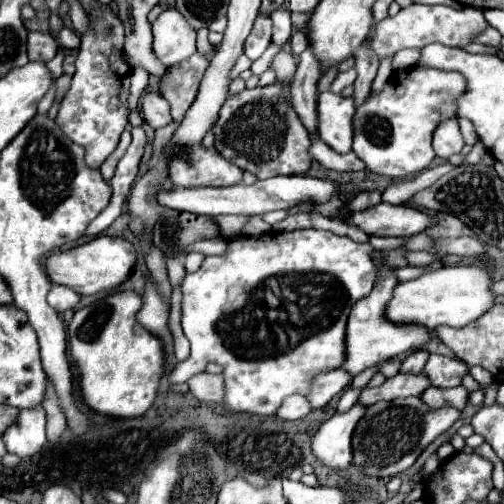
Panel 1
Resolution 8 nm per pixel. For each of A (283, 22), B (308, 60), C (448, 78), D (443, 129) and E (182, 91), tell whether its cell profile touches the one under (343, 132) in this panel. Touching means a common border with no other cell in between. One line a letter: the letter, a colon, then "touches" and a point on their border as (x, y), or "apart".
A: apart
B: touches (316, 113)
C: touches (353, 128)
D: apart
E: apart

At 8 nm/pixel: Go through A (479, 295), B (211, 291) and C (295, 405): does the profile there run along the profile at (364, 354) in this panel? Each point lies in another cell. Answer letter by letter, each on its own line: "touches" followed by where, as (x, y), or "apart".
A: touches (404, 321)
B: touches (354, 304)
C: apart

